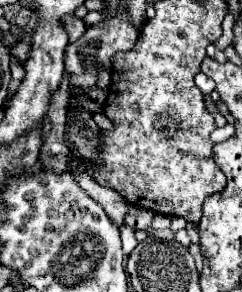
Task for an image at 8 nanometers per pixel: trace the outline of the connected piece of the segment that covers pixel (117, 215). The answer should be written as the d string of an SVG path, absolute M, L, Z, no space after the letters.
M80 164L80 174L78 174L78 184L88 192L88 196L92 196L92 200L96 200L104 212L108 214L108 218L122 228L124 226L124 216L128 214L128 210L132 208L116 190L108 188L108 186L100 186L96 182L92 182L92 178L86 174L86 168L82 168Z

